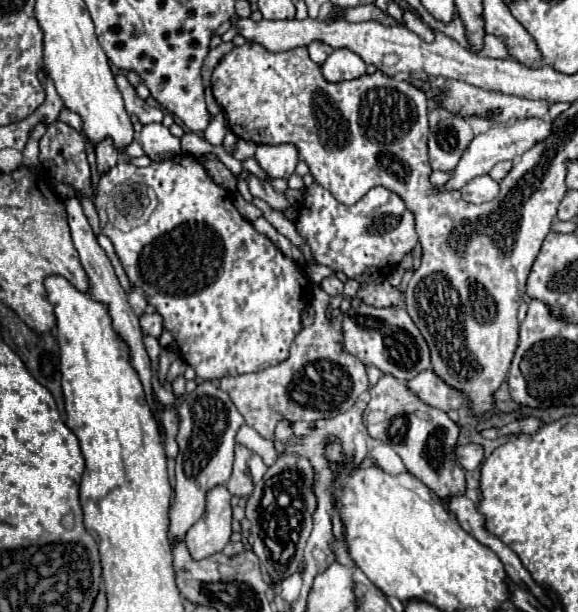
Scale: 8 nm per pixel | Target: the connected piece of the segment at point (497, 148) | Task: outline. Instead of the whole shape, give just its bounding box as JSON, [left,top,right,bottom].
[445,117,551,189]

